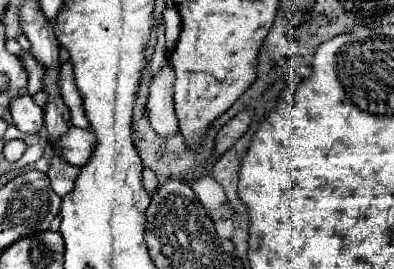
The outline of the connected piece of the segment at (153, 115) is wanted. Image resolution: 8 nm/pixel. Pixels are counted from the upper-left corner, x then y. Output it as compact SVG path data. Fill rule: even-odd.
M170 50L164 52L166 64L150 82L150 96L146 104L146 112L154 132L162 138L172 138L178 132L178 120L172 106L172 82L174 82L174 68L170 64Z

